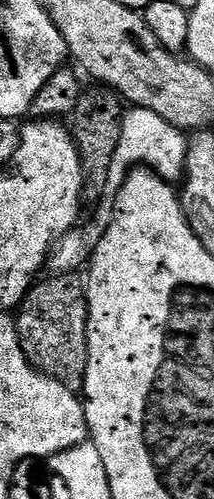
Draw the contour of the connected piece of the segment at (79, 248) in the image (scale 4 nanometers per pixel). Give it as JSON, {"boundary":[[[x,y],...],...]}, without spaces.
{"boundary":[[[143,107],[131,108],[123,116],[120,142],[116,147],[116,153],[113,154],[106,182],[102,185],[105,199],[99,203],[94,217],[86,225],[84,223],[81,230],[67,234],[66,238],[55,248],[52,255],[52,263],[58,266],[55,268],[62,273],[74,273],[80,270],[78,268],[85,268],[89,264],[95,247],[99,245],[103,240],[104,233],[108,231],[108,226],[114,216],[114,199],[122,191],[124,181],[130,171],[137,167],[145,167],[155,171],[161,179],[171,185],[181,182],[185,176],[188,147],[187,136],[178,127],[165,121],[164,117]]]}

